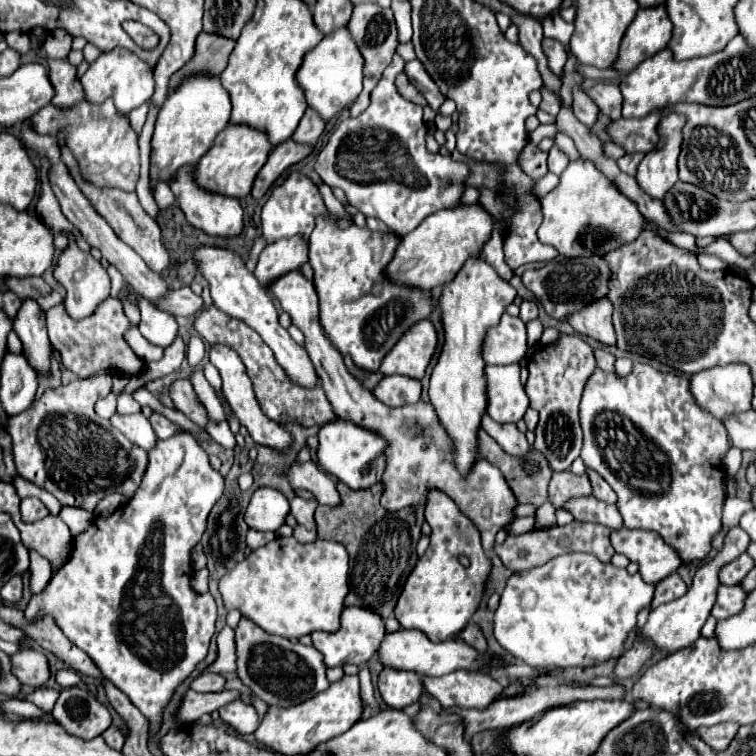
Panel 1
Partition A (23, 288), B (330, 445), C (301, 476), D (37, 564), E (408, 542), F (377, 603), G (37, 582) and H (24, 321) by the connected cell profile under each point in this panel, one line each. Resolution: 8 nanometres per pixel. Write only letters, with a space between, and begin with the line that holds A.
A
B
C
D G
E F
H

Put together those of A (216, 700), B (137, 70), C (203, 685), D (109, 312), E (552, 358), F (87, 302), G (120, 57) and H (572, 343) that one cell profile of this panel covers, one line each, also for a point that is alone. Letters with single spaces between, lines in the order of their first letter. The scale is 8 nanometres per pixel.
A
B G
C
D
E H
F

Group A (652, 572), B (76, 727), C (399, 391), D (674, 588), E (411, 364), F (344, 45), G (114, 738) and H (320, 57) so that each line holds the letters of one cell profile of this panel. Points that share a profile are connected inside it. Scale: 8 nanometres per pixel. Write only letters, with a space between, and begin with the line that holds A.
A
B
C
D
E
F H
G

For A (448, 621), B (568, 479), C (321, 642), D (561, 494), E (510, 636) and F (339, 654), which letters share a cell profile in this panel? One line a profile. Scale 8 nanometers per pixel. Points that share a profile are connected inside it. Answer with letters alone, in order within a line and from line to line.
A
B D
C F
E

